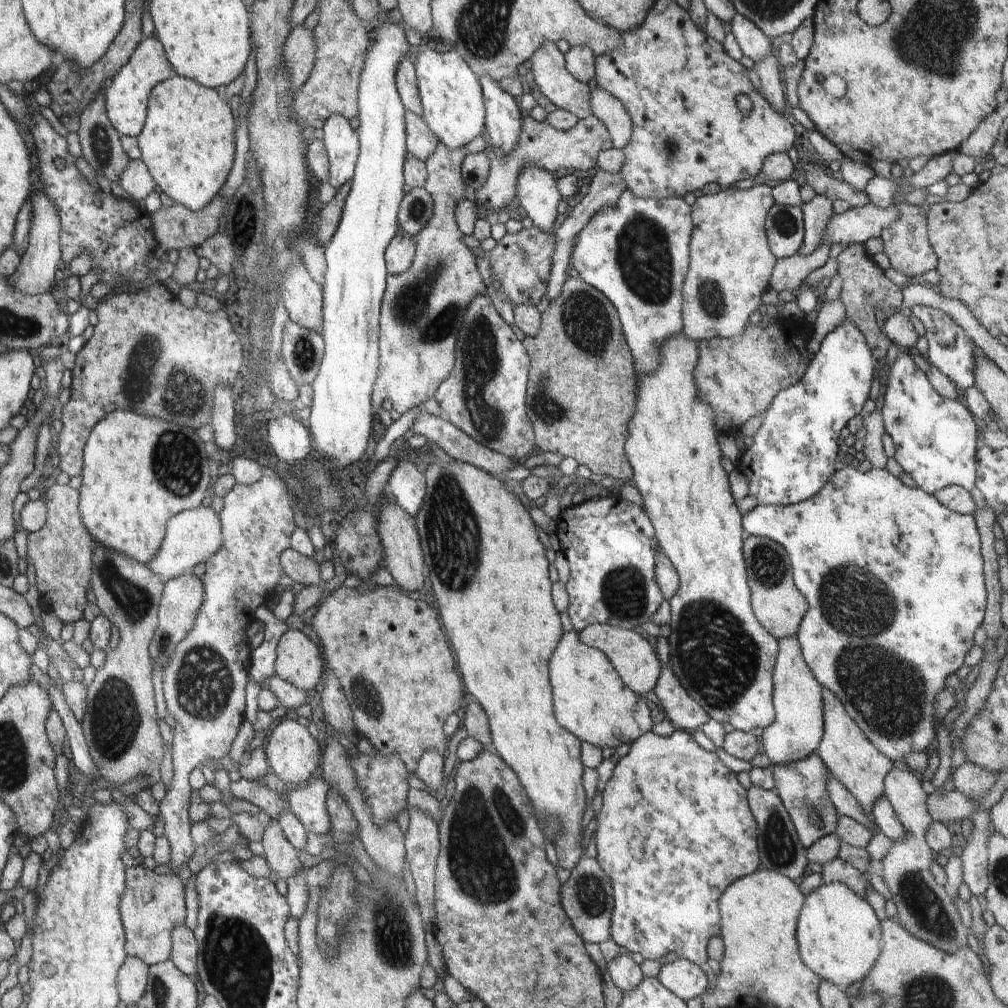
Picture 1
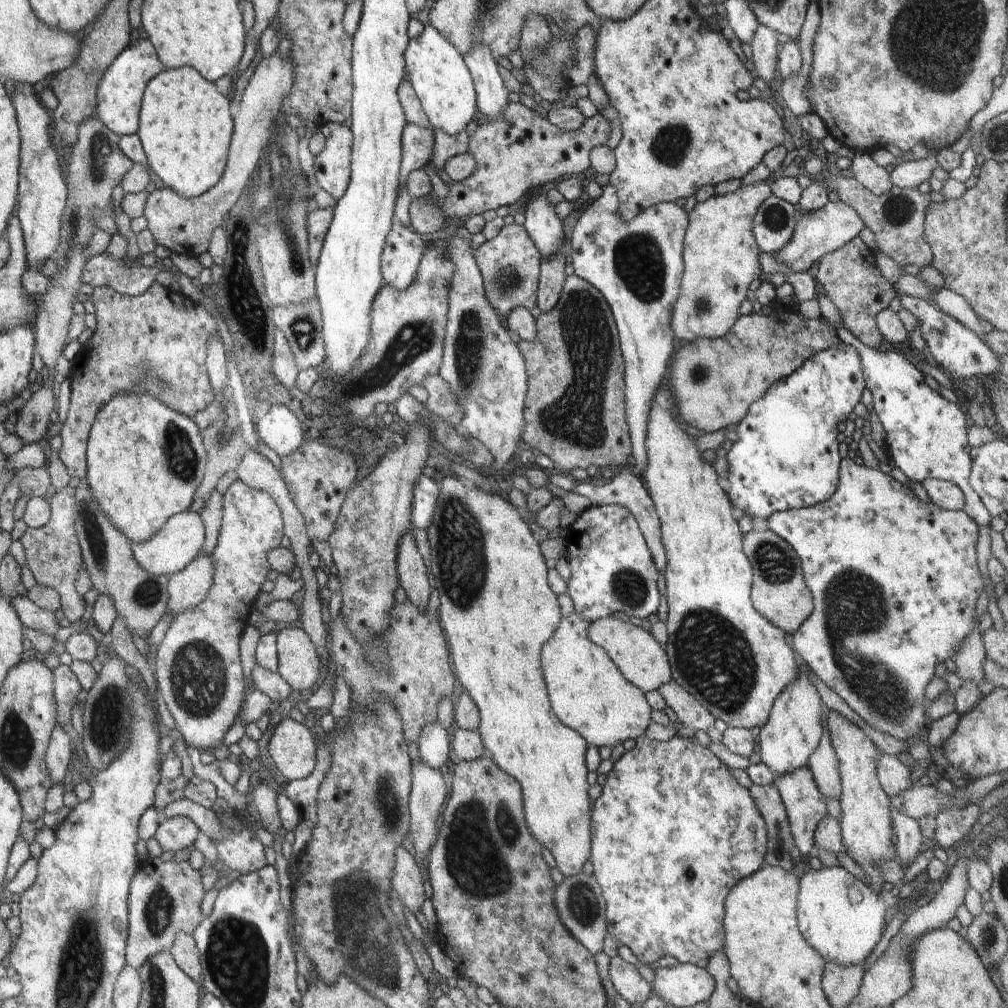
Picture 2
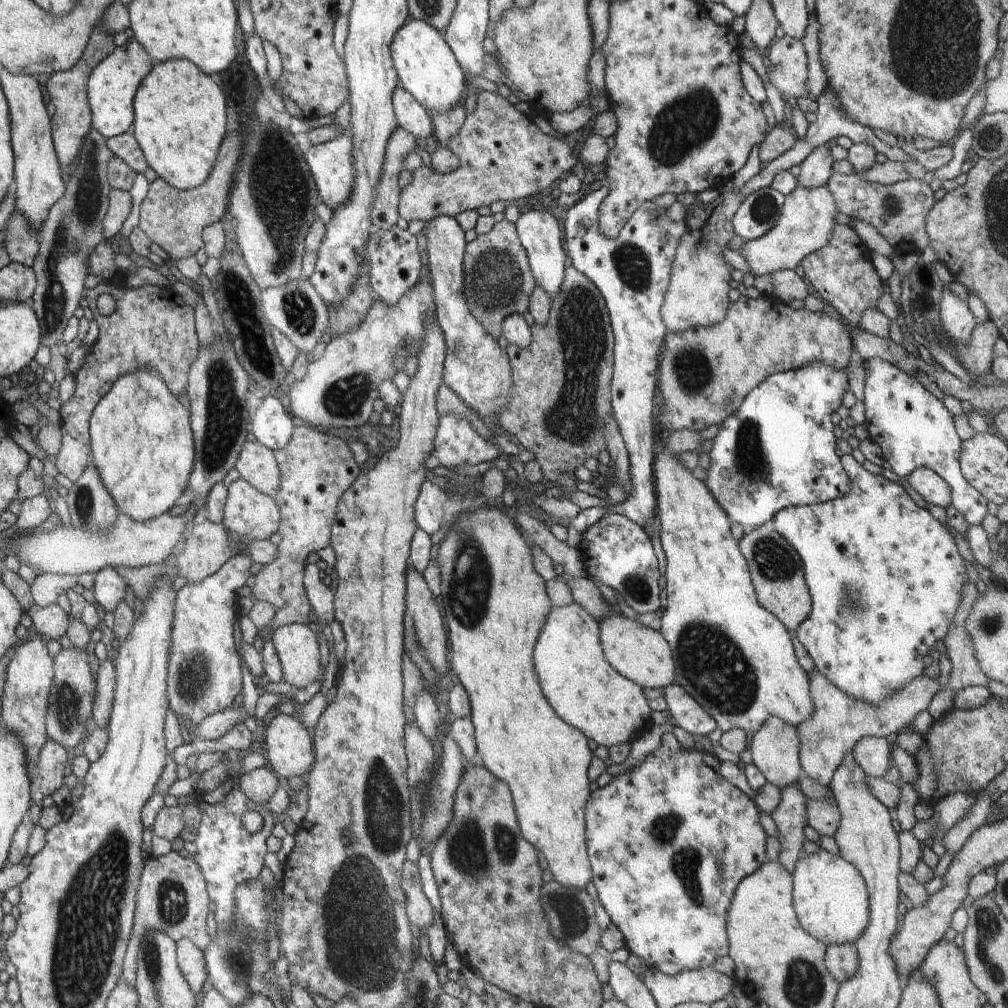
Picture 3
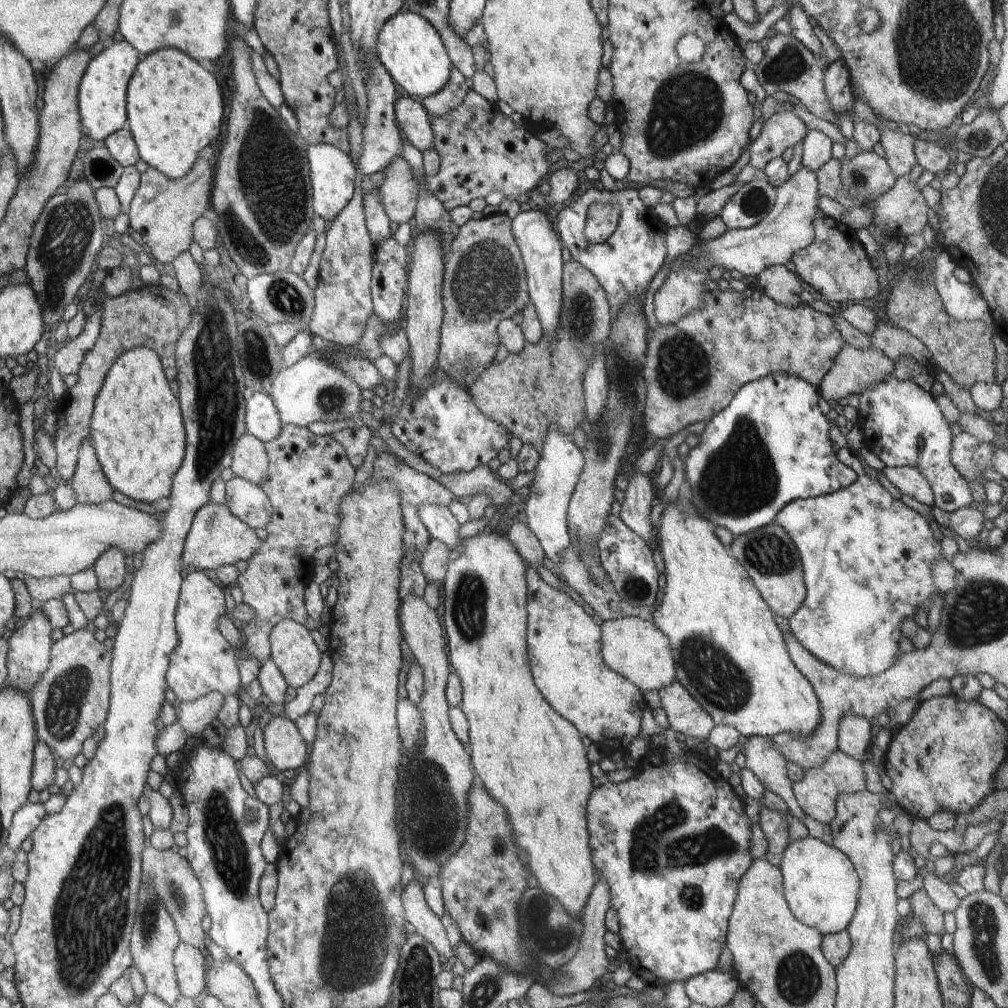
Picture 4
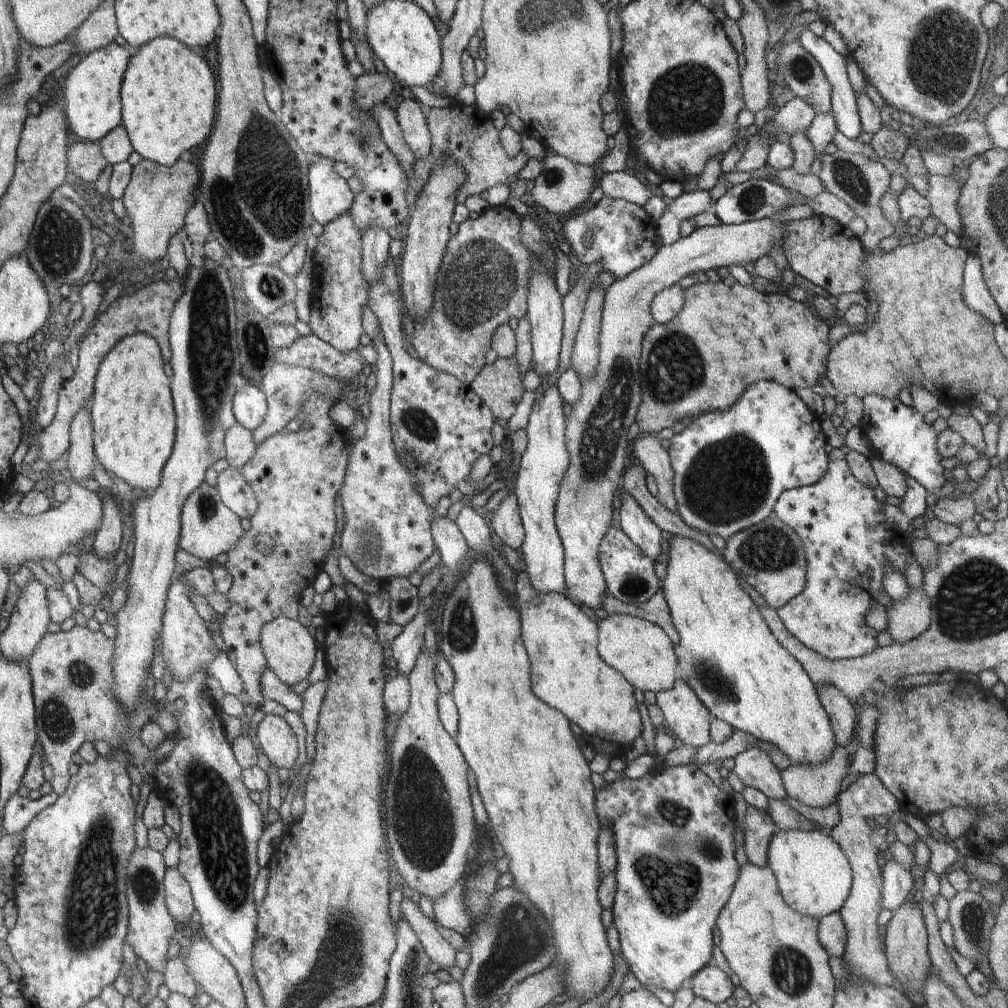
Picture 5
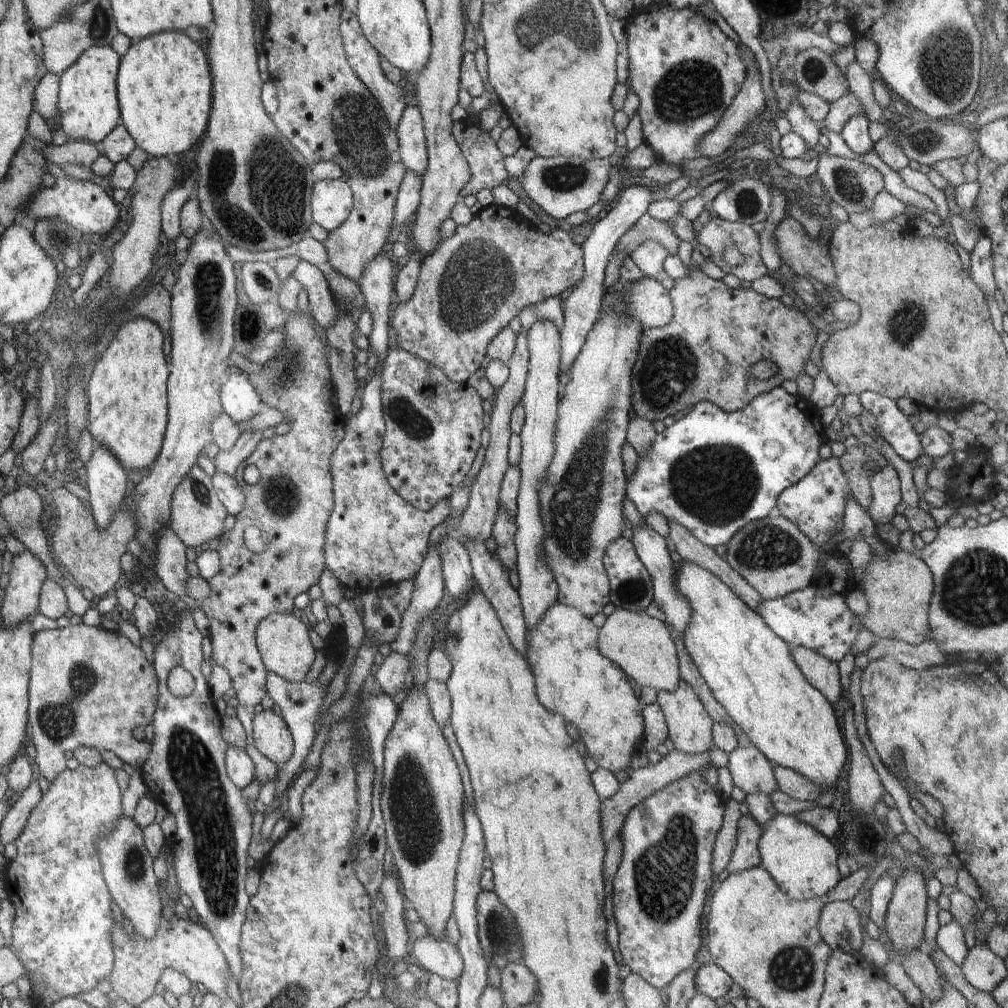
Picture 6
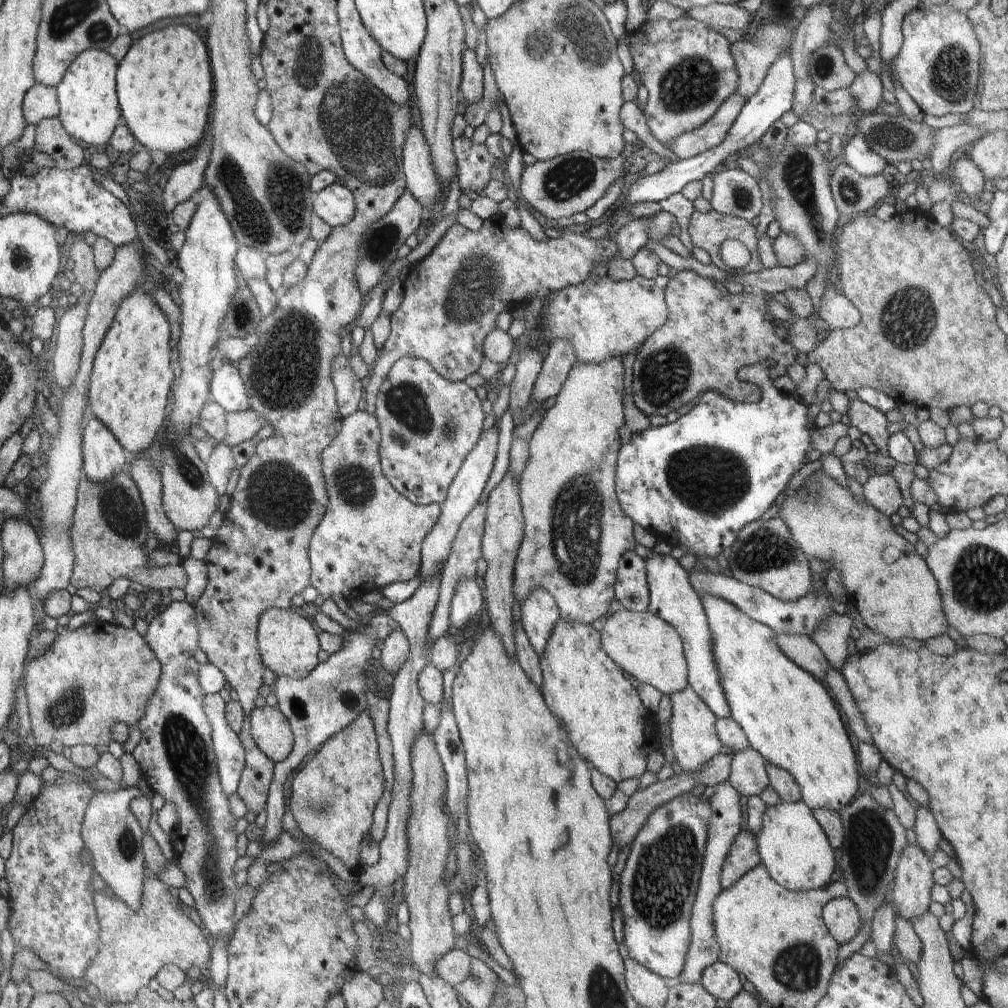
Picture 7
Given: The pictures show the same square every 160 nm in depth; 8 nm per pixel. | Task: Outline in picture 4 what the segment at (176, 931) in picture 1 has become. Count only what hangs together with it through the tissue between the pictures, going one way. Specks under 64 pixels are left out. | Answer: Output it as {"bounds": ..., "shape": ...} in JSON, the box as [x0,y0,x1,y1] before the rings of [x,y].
{"bounds":[173,941,207,998],"shape":[[[180,941],[173,954],[177,983],[182,995],[198,998],[206,987],[207,961],[197,948]]]}

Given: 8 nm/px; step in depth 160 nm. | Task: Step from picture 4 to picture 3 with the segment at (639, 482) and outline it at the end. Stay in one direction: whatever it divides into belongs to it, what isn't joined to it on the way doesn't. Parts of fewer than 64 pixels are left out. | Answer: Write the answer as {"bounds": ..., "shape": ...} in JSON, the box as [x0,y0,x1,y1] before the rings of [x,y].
{"bounds":[564,183,685,528],"shape":[[[605,183],[599,190],[590,191],[584,200],[573,204],[564,218],[564,232],[566,235],[566,248],[568,258],[572,260],[572,266],[582,271],[602,293],[604,297],[611,327],[615,336],[613,348],[613,377],[611,380],[611,405],[613,416],[619,426],[620,434],[625,442],[629,454],[631,493],[628,498],[619,503],[614,512],[627,516],[642,528],[646,526],[657,514],[657,502],[653,473],[654,462],[654,399],[658,395],[659,357],[663,349],[664,336],[668,332],[663,323],[661,310],[665,302],[665,296],[669,290],[673,258],[676,254],[680,237],[685,233],[684,221],[676,222],[670,218],[668,209],[659,206],[653,201],[640,205],[634,214],[626,221],[615,239],[605,237],[599,229],[599,209],[604,198],[608,194]]]}

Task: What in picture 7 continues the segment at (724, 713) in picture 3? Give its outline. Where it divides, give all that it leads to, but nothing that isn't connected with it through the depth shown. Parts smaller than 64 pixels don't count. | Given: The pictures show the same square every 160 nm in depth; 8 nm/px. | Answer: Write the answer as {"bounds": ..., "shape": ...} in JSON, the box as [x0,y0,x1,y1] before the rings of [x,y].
{"bounds":[700,594,858,813],"shape":[[[703,594],[700,596],[702,600],[702,606],[707,616],[707,623],[712,633],[712,652],[713,659],[720,677],[721,687],[726,697],[726,702],[731,710],[731,716],[739,725],[740,728],[746,734],[749,740],[750,747],[757,750],[768,763],[772,763],[778,768],[789,772],[798,783],[802,793],[802,802],[806,803],[811,809],[829,808],[830,810],[839,813],[846,805],[849,805],[858,792],[858,762],[856,761],[856,754],[854,754],[854,748],[850,743],[850,736],[846,732],[842,718],[834,705],[834,702],[828,694],[828,690],[824,688],[824,684],[817,678],[814,678],[812,674],[806,672],[803,668],[800,668],[797,664],[794,664],[780,649],[775,641],[775,632],[765,624],[750,618],[747,614],[744,614],[734,603],[727,601],[726,599],[712,596],[711,594]]]}

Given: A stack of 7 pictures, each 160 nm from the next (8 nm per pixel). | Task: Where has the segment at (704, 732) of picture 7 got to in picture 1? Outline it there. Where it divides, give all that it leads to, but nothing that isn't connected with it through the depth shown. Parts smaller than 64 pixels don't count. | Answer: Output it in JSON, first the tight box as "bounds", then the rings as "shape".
{"bounds":[654,666,710,733],"shape":[[[666,666],[661,668],[660,676],[654,687],[654,694],[660,700],[666,718],[670,719],[677,729],[693,733],[700,730],[700,727],[710,720],[706,711],[702,710],[702,707],[684,690],[678,678],[672,674],[672,670],[666,668]]]}

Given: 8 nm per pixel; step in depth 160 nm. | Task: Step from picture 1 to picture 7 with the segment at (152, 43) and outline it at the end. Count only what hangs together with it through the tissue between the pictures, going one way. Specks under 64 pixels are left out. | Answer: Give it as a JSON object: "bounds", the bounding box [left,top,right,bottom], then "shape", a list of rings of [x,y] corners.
{"bounds":[55,50,123,146],"shape":[[[85,50],[70,63],[55,89],[59,104],[57,117],[71,137],[92,146],[109,142],[123,116],[117,99],[116,77],[117,61],[103,50]]]}

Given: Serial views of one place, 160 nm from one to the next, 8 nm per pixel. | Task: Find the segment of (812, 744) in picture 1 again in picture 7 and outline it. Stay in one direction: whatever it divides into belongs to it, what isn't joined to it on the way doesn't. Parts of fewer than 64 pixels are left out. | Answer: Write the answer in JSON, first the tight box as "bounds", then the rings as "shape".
{"bounds":[729,747,770,797],"shape":[[[752,747],[733,753],[729,781],[734,790],[748,797],[763,793],[770,786],[765,767],[767,763]]]}

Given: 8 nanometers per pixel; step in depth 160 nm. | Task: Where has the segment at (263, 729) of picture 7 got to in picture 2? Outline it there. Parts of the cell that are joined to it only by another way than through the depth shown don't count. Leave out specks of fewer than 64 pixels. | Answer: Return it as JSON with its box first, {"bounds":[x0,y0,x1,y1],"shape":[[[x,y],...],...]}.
{"bounds":[267,717,317,781],"shape":[[[290,717],[274,720],[267,746],[277,770],[289,781],[314,772],[317,742],[314,731],[305,724]]]}

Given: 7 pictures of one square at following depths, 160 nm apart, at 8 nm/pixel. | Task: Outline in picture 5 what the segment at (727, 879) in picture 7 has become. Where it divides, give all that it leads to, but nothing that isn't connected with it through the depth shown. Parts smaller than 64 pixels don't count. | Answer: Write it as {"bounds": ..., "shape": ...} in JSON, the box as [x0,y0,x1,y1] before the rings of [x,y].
{"bounds":[743,805,778,867],"shape":[[[748,805],[746,808],[743,845],[748,862],[759,867],[768,864],[767,852],[771,838],[778,832],[777,826],[767,812]]]}

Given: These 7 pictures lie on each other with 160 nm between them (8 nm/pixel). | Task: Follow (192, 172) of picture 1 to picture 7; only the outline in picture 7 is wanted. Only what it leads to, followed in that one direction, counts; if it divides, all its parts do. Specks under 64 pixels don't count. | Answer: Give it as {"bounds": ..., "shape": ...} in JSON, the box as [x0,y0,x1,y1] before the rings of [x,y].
{"bounds":[116,23,213,154],"shape":[[[177,23],[133,40],[124,58],[117,63],[116,82],[122,121],[148,150],[178,154],[204,140],[213,104],[213,74],[209,50],[188,26]]]}

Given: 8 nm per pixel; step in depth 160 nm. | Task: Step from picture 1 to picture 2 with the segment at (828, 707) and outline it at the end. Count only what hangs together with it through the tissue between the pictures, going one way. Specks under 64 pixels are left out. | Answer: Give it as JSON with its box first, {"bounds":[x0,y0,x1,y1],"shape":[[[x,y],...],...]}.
{"bounds":[827,709,896,895],"shape":[[[827,709],[827,725],[841,776],[842,821],[839,823],[844,852],[861,866],[870,880],[868,886],[880,895],[885,881],[878,872],[877,862],[896,858],[892,845],[891,800],[882,790],[877,775],[877,762],[883,752],[859,726],[834,709]]]}

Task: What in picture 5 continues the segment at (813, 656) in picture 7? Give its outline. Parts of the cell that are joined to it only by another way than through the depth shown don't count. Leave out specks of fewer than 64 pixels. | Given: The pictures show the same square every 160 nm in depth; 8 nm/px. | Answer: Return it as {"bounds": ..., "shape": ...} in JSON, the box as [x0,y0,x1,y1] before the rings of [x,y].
{"bounds":[816,685,857,746],"shape":[[[834,685],[816,689],[818,698],[828,715],[835,741],[840,746],[848,746],[855,736],[857,723],[856,706]]]}

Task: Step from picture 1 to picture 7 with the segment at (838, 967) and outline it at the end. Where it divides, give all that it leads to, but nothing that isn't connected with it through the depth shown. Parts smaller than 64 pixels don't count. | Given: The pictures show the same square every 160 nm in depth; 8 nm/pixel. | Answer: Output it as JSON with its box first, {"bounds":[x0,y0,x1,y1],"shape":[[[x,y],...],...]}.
{"bounds":[755,800,838,891],"shape":[[[800,800],[767,807],[762,820],[762,828],[755,838],[757,851],[762,864],[778,884],[789,891],[821,889],[829,884],[838,866],[837,852],[806,803]]]}

